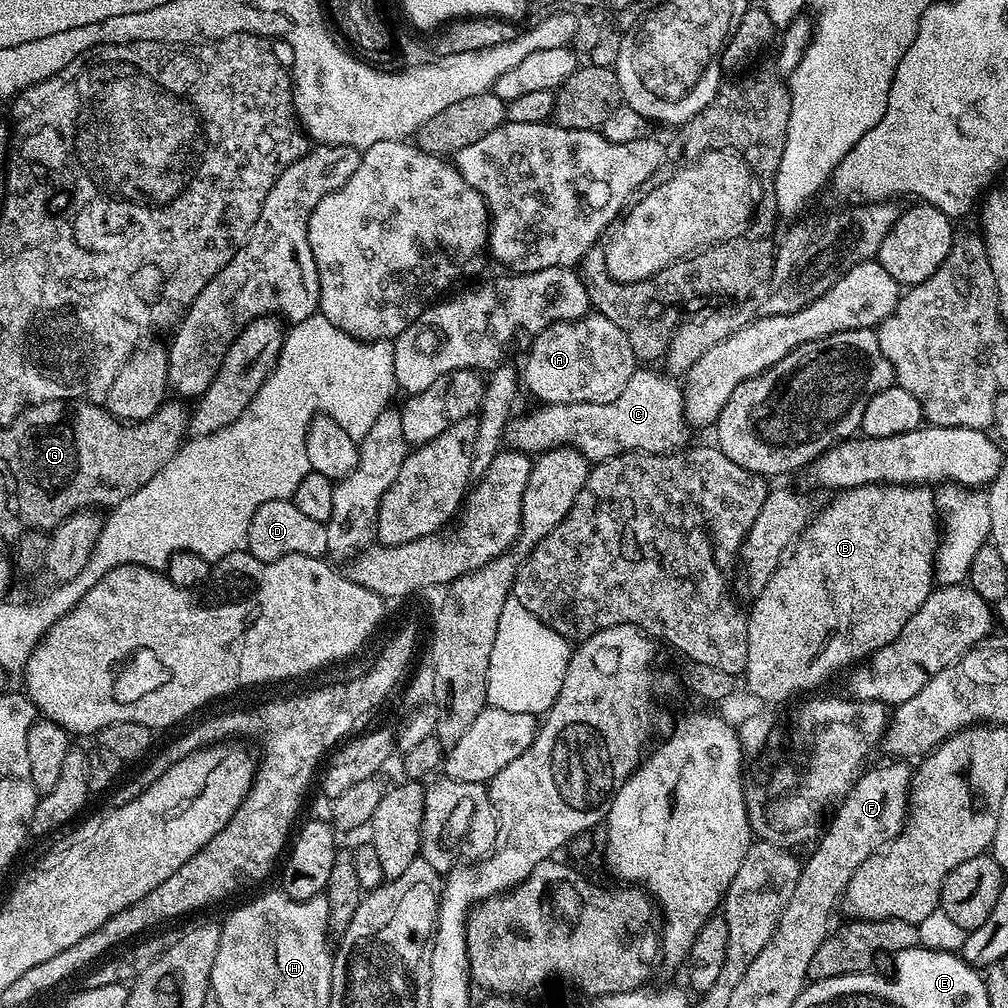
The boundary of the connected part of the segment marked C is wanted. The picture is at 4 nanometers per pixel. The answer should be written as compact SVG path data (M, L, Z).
M637 370L630 382L626 382L626 390L622 390L614 402L541 403L536 406L540 408L525 416L517 415L509 423L507 443L515 451L529 454L565 446L577 448L590 462L609 460L623 452L674 452L683 449L689 443L690 433L688 419L684 417L684 390L671 375L660 372Z

